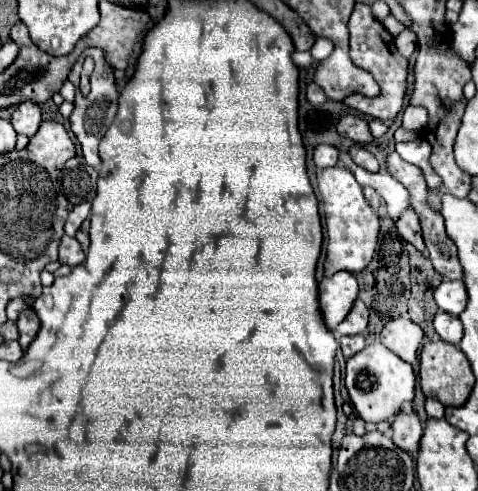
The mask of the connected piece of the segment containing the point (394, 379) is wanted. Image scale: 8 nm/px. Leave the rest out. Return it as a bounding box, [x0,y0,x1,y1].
[345,343,415,423]

